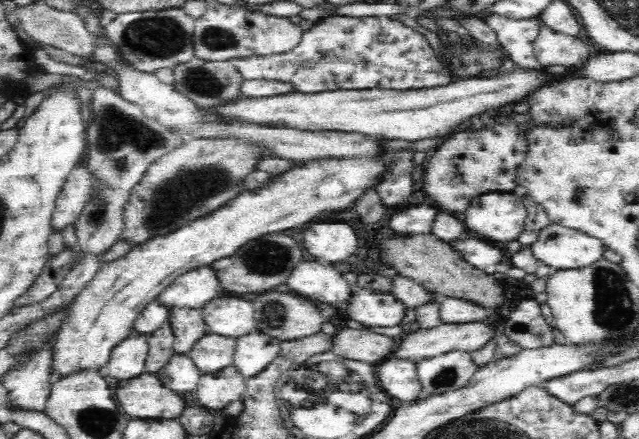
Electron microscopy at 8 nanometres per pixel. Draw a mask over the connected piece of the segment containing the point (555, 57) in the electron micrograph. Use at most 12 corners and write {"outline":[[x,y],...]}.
{"outline":[[541,16],[533,50],[543,68],[573,67],[589,57],[576,37],[549,28]]}

